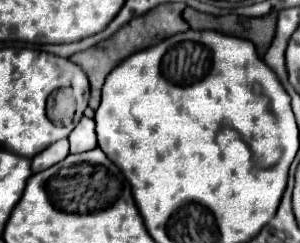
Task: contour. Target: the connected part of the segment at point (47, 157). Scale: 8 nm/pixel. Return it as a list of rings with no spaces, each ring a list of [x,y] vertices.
[[[58,140],[56,144],[48,146],[38,156],[32,158],[32,172],[42,172],[42,170],[58,164],[60,160],[64,160],[66,154],[68,154],[68,140]]]

